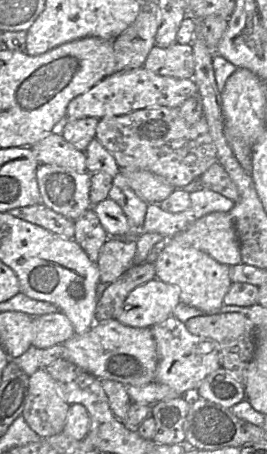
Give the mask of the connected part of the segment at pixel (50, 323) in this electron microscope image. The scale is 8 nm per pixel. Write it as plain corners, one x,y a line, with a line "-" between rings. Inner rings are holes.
60,311
33,317
32,345
36,348
44,349
62,344
75,334
70,319

